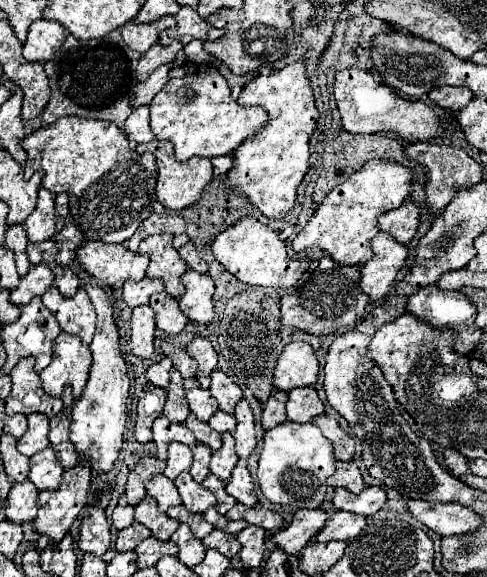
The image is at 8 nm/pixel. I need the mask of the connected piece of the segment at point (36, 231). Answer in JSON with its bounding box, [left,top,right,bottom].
[26,189,54,243]

